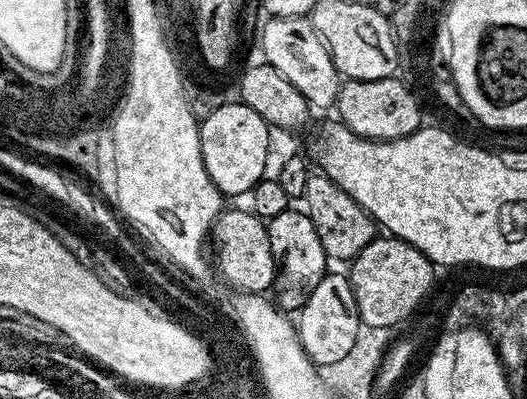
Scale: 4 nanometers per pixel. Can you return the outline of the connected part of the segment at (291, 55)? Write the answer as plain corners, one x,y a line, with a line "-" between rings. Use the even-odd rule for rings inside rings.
270,16
267,21
262,28
261,59
280,70
280,74
284,74
284,78
288,78
288,82
300,90
307,104
315,109
326,108
329,104
331,107
338,98
340,77
326,43
310,25
309,19
301,16

